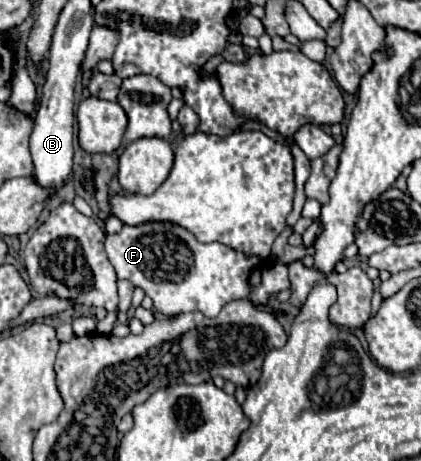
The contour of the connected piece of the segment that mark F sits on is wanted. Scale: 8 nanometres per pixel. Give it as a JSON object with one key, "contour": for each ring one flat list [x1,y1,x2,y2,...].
{"contour":[[161,222,141,226,125,224,119,234,107,236,105,250,119,280,129,280,133,286,143,288,153,300,155,310,171,316,199,310,215,318,231,300,247,298,247,278,251,270,261,264,259,258,247,258,221,242,203,244,197,242,189,230]]}

